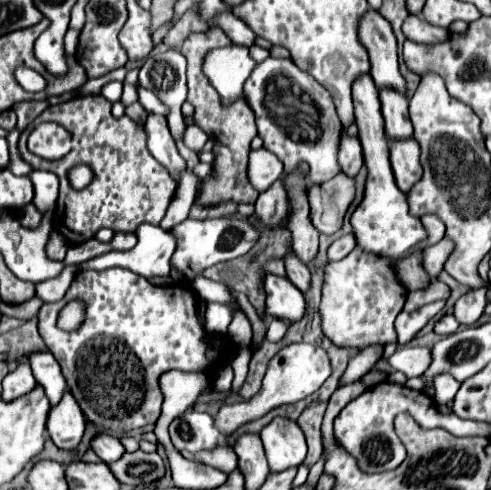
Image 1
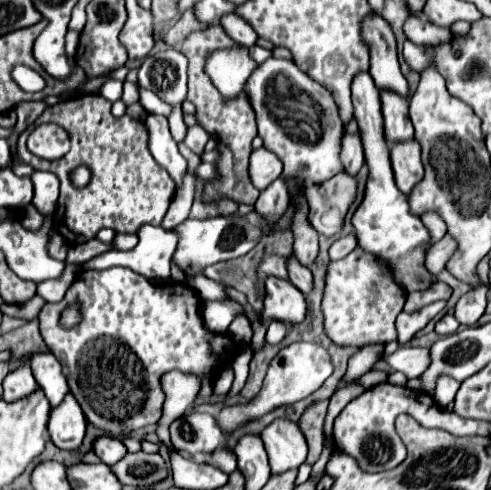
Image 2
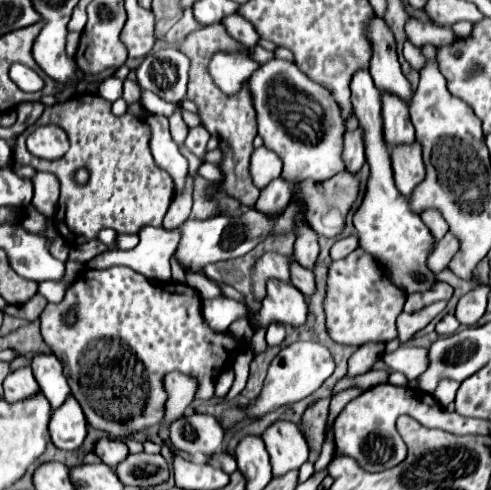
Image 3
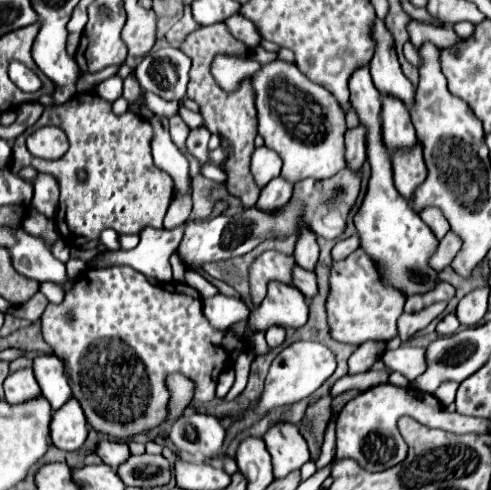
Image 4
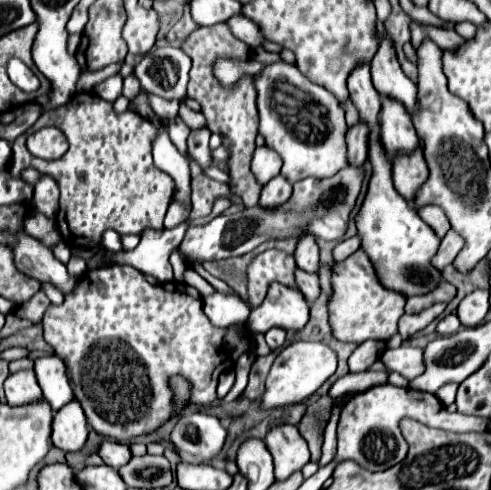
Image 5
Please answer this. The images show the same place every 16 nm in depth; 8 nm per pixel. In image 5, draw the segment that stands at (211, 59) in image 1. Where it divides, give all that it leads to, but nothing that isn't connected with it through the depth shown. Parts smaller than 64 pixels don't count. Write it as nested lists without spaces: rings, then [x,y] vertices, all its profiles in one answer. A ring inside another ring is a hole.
[[[218,60],[216,66],[214,66],[214,72],[216,72],[216,78],[224,84],[224,86],[232,86],[236,84],[236,80],[242,76],[242,74],[260,74],[262,70],[266,68],[266,64],[258,62],[258,60],[248,60],[248,62],[238,62],[238,60]]]

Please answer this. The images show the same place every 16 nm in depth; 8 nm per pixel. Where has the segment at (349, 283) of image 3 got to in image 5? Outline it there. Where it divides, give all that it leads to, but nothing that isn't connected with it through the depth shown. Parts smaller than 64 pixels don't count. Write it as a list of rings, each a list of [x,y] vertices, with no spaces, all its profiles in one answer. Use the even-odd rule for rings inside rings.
[[[364,250],[354,252],[348,260],[336,262],[332,268],[332,286],[334,294],[330,298],[330,326],[334,338],[342,342],[362,344],[364,340],[388,340],[396,328],[398,320],[404,314],[406,298],[380,286],[376,272],[364,254]]]

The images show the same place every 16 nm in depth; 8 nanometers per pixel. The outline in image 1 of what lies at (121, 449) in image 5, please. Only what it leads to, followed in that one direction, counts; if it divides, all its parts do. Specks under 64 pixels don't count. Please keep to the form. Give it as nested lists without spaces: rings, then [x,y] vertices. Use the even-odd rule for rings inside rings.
[[[102,434],[102,436],[96,436],[92,440],[92,450],[100,456],[102,462],[106,464],[112,464],[116,460],[120,460],[124,454],[126,454],[126,448],[122,446],[122,442],[112,436],[112,434]]]

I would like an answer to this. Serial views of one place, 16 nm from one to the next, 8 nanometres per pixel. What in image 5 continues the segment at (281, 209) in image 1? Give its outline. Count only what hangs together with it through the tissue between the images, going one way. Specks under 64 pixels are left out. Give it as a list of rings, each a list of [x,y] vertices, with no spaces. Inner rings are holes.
[[[278,174],[268,184],[264,184],[260,204],[264,204],[266,208],[276,206],[276,204],[284,204],[284,200],[288,200],[290,194],[292,194],[292,184],[282,174]]]

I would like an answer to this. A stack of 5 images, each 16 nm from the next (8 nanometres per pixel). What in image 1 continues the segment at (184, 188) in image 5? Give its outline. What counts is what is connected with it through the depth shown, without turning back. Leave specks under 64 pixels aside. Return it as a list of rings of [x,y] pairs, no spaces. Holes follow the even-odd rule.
[[[150,114],[144,126],[146,126],[146,132],[148,132],[150,154],[156,160],[160,160],[160,164],[174,176],[176,182],[180,182],[180,174],[186,170],[186,160],[176,150],[176,142],[170,136],[166,118],[158,116],[158,114]]]

